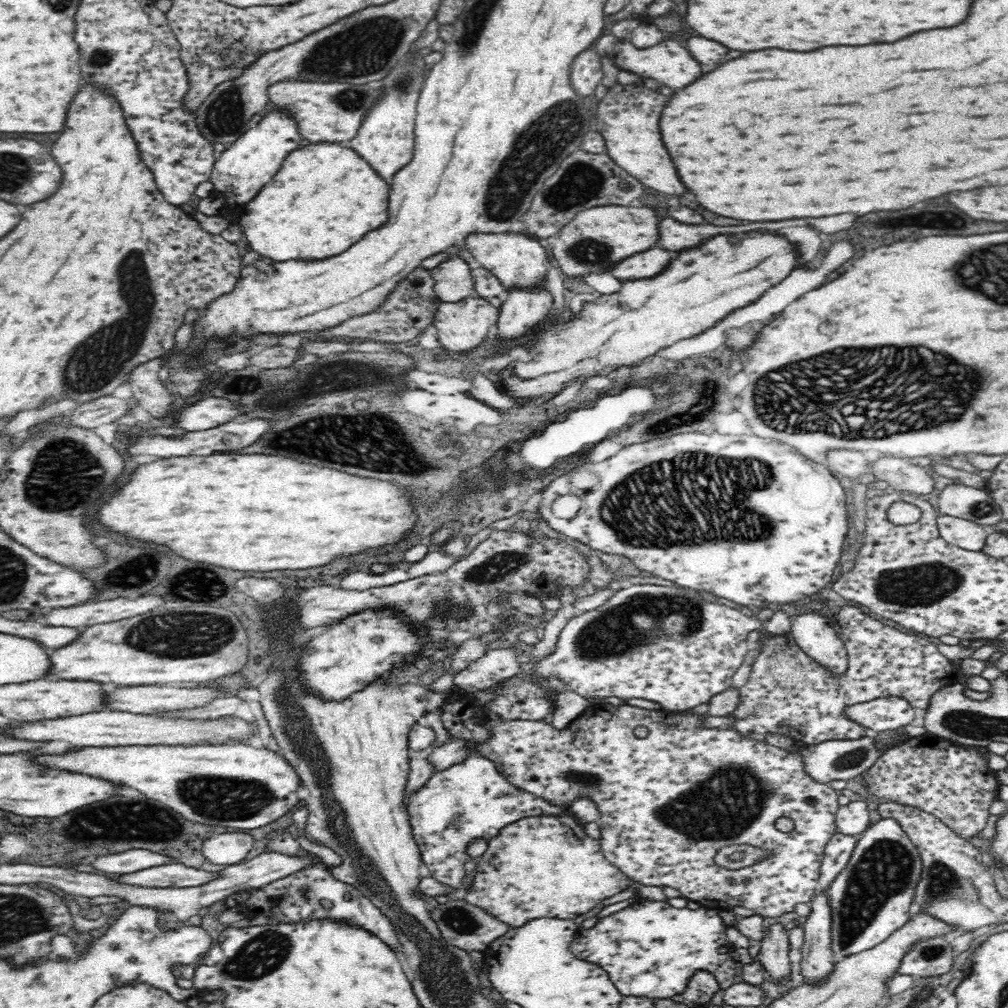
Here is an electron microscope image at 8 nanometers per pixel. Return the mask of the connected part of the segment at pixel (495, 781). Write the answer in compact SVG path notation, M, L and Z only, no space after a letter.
M472 753L460 764L435 772L424 786L420 786L418 790L414 790L414 793L406 797L406 802L412 831L422 854L426 872L429 873L432 881L444 883L453 888L462 888L462 892L470 887L472 876L478 866L477 862L469 858L469 854L466 853L466 846L468 842L472 842L472 838L485 838L489 841L498 836L504 826L520 821L521 818L542 814L567 815L569 812L569 809L549 804L542 798L537 798L508 784L508 781L498 773L496 765L478 753Z

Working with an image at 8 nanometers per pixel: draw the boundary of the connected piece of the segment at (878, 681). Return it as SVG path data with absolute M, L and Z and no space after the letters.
M848 605L841 607L839 612L831 613L830 623L838 638L844 642L848 653L848 670L839 677L832 677L826 667L820 666L804 654L789 635L768 636L766 644L762 646L762 652L752 665L748 679L739 688L741 701L732 714L737 718L732 726L734 730L759 740L764 740L768 732L780 732L784 736L790 736L796 746L815 745L844 738L856 740L870 732L843 715L846 706L884 697L900 697L906 699L914 708L926 709L934 693L945 686L958 683L962 674L960 663L944 657L932 642L886 626L858 608Z

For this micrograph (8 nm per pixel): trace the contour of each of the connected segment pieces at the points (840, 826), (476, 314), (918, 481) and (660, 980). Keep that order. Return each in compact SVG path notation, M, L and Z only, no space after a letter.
M861 800L850 801L846 806L839 806L835 819L837 833L860 836L871 825L869 811L870 808L867 802Z
M468 296L458 302L441 302L438 304L433 324L437 331L437 338L441 345L452 352L470 352L479 344L484 342L488 336L490 326L497 324L499 318L499 308L488 302L486 298L480 296Z
M899 456L880 458L872 464L872 474L878 480L888 482L895 491L924 496L935 490L936 480L928 470L918 466L918 461L904 461Z
M639 898L626 908L598 919L592 928L577 928L570 947L578 958L600 965L606 970L621 995L666 999L674 994L682 994L688 978L694 974L694 970L700 968L714 974L721 987L740 982L738 970L742 970L743 964L730 956L734 946L728 941L726 932L727 927L714 908L701 906L697 910L691 910L688 907L670 906L665 900Z

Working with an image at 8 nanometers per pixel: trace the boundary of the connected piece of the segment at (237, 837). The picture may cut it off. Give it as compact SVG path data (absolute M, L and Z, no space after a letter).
M232 830L208 838L202 852L212 865L234 865L248 856L253 842L255 839L250 834Z

